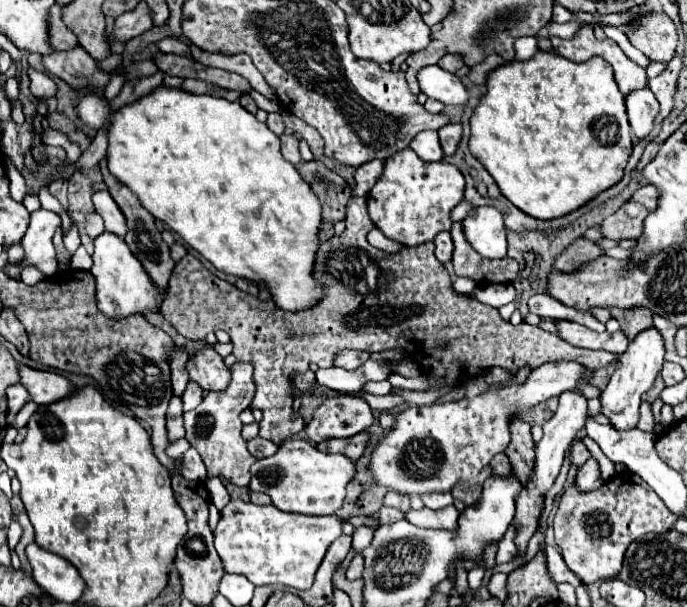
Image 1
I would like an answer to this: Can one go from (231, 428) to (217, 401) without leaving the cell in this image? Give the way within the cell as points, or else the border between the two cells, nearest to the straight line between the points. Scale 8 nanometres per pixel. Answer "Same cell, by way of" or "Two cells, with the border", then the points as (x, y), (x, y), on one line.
Same cell, by way of (221, 416)

